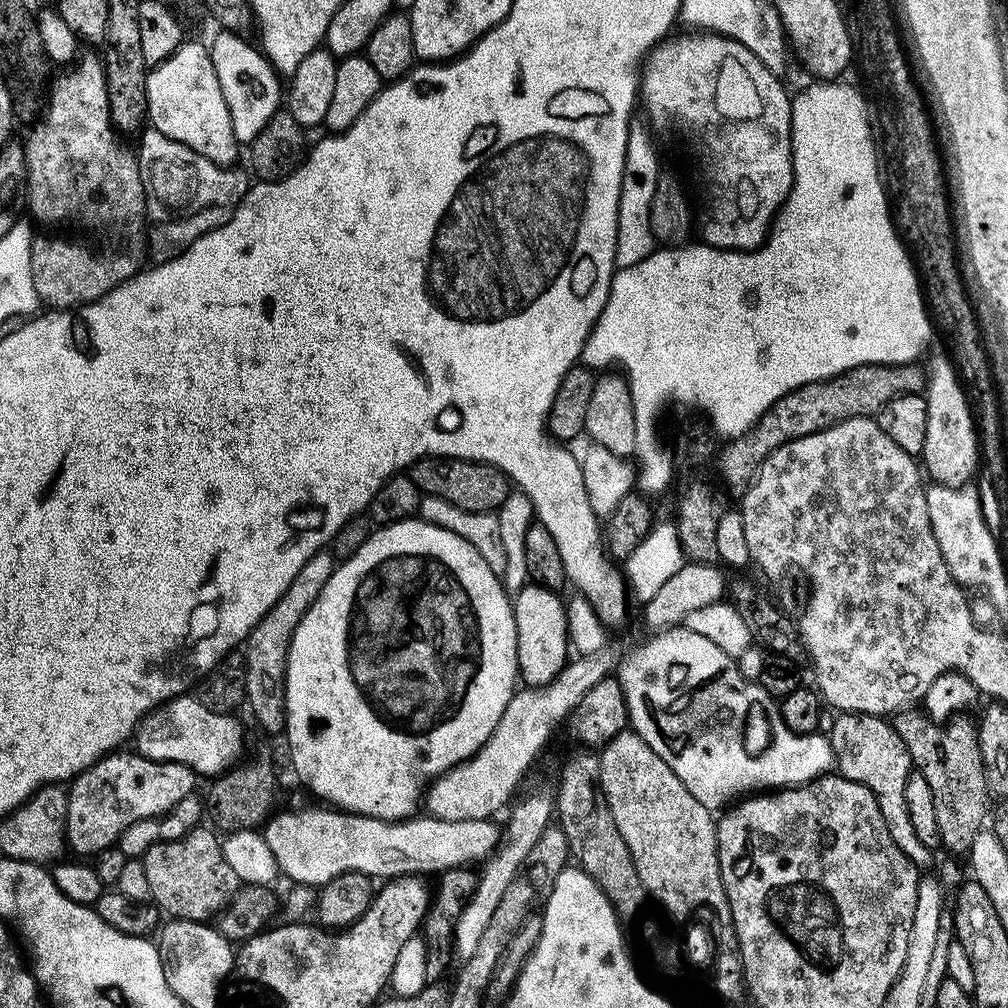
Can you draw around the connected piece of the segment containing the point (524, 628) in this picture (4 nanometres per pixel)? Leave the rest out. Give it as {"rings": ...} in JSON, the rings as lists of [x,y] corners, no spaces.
{"rings":[[[528,582],[514,596],[512,616],[516,619],[518,638],[518,676],[530,688],[541,688],[549,684],[570,660],[568,610],[565,601],[560,601],[556,596],[559,595],[553,589],[545,588],[539,582]]]}

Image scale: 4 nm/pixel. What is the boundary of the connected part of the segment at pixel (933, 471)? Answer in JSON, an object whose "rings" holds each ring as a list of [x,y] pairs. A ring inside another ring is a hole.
{"rings":[[[940,356],[933,358],[926,364],[926,391],[923,393],[926,402],[926,446],[922,453],[922,464],[933,481],[937,484],[945,484],[946,487],[962,487],[973,479],[972,475],[977,475],[978,465],[982,456],[978,451],[978,433],[974,423],[974,413],[970,407],[970,401],[965,393],[964,385],[958,379],[956,365],[951,359]]]}

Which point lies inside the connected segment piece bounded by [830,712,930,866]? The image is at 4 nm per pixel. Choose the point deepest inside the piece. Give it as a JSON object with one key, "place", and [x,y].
{"place":[866,749]}

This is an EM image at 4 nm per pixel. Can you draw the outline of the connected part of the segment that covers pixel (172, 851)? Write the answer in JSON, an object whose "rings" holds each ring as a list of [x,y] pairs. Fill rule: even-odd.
{"rings":[[[204,827],[192,828],[177,840],[158,842],[142,858],[151,903],[169,917],[205,921],[220,912],[242,884],[234,870],[230,870],[230,862],[226,862],[218,836],[216,840],[217,833],[211,827]]]}

